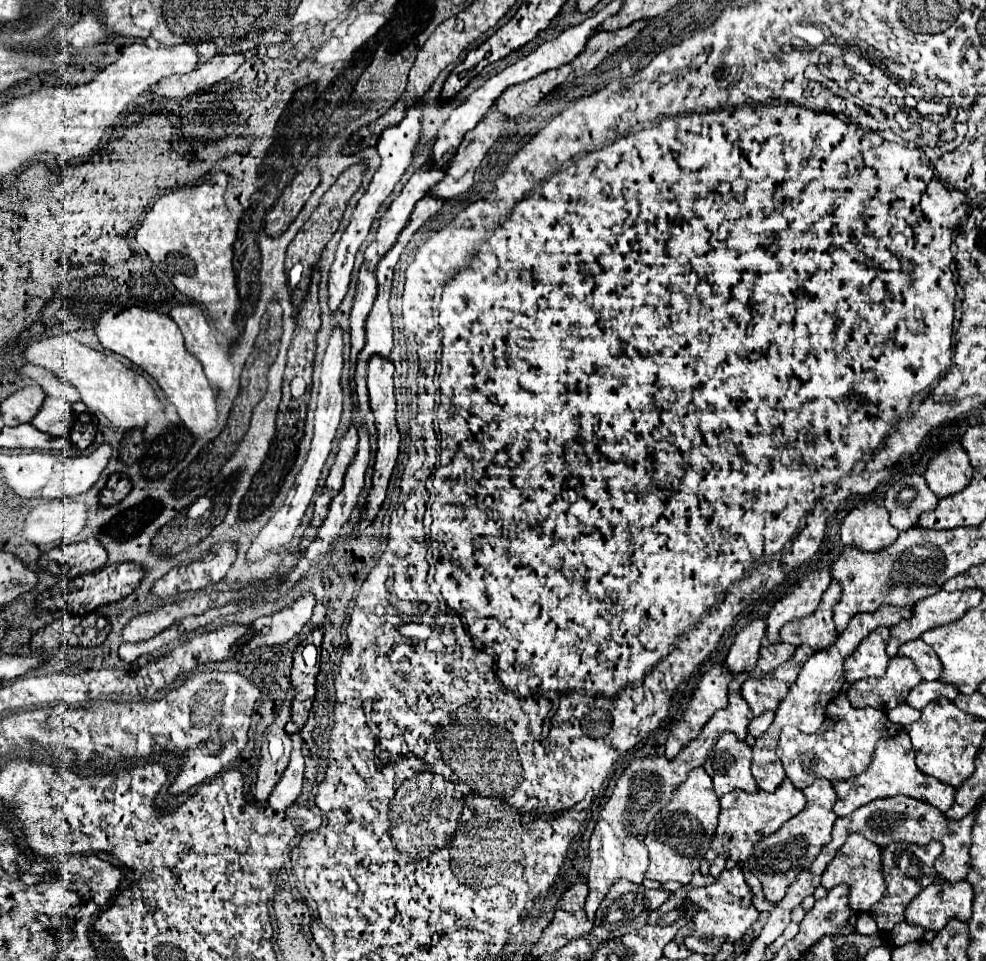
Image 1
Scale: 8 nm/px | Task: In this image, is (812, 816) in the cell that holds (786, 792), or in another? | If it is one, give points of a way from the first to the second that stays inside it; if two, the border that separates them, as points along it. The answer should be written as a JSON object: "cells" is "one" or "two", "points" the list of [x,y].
{"cells":"two","points":[[748,862],[755,854],[756,846],[761,841],[768,839],[781,828],[783,823],[786,823],[789,819],[805,810],[807,800],[803,790]]}

